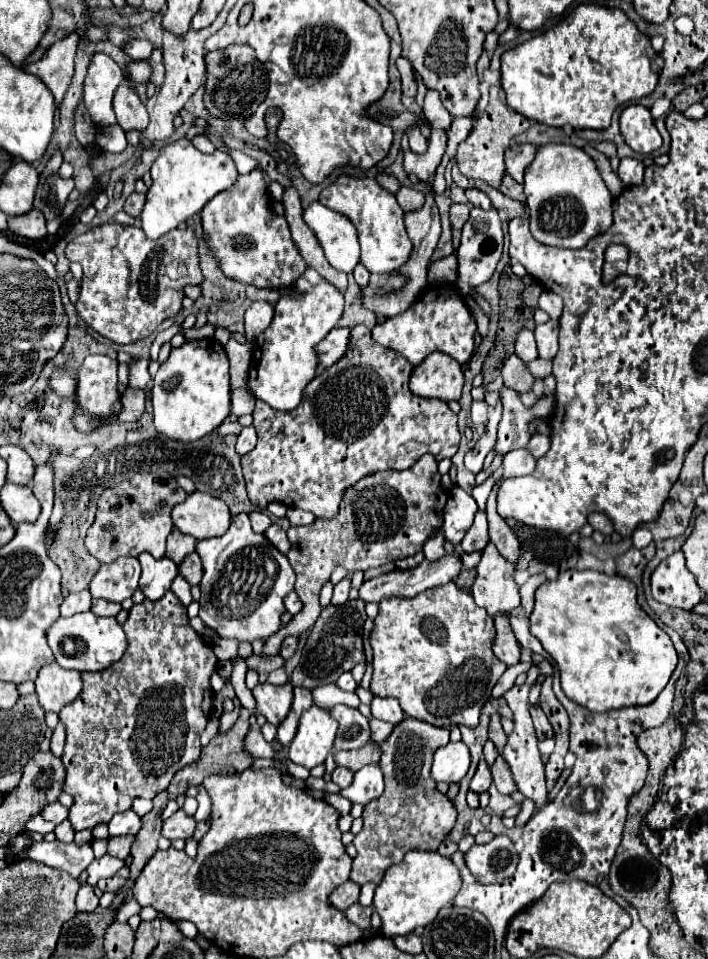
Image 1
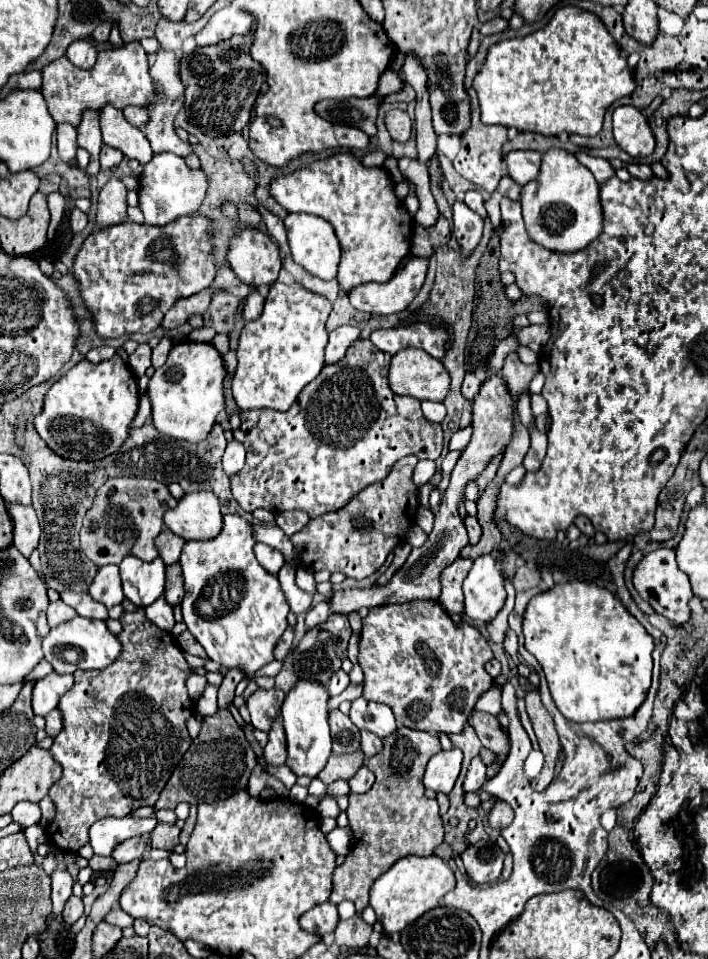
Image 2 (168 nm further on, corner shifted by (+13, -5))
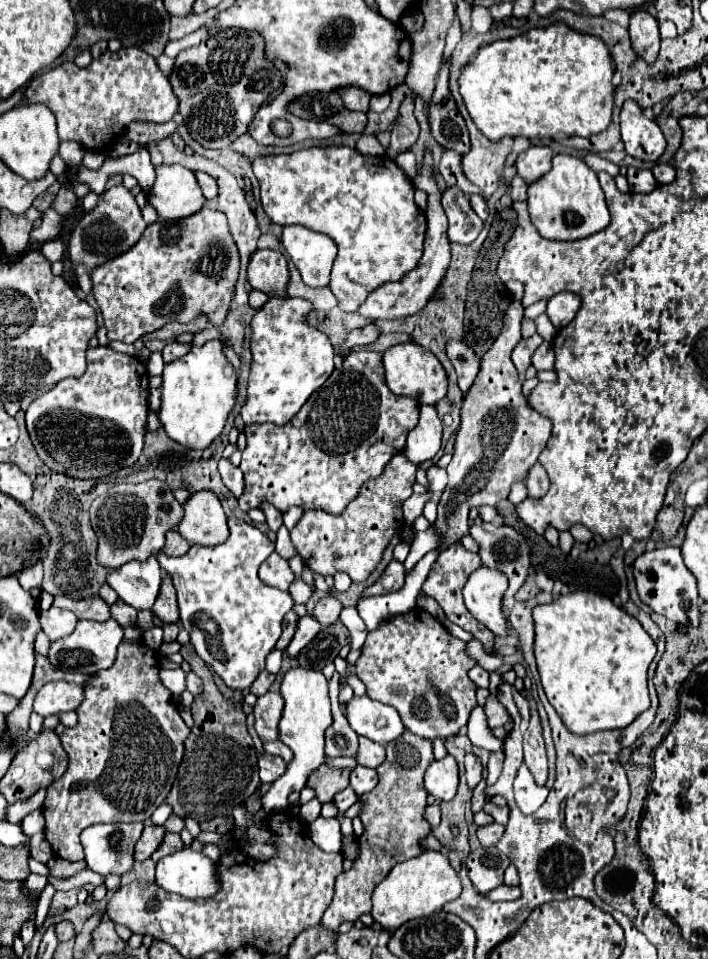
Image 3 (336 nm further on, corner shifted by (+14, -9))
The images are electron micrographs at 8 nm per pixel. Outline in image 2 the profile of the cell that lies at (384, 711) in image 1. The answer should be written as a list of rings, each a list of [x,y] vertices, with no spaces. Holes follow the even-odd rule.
[[[358,698],[352,702],[350,720],[360,730],[370,730],[380,738],[386,738],[388,734],[392,734],[396,730],[396,720],[394,720],[392,710],[386,704],[368,702],[364,698]]]

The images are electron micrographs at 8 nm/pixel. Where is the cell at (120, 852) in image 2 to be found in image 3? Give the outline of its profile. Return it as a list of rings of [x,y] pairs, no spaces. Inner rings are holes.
[[[145,822],[145,830],[143,830],[141,838],[137,840],[137,848],[135,848],[137,862],[147,860],[159,848],[159,844],[163,842],[165,832],[167,832],[165,826],[155,826],[151,822]]]

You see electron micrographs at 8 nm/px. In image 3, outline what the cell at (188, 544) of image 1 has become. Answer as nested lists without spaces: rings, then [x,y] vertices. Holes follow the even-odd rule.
[[[175,530],[167,532],[167,542],[165,542],[165,548],[163,548],[165,554],[169,554],[169,556],[183,556],[189,548],[191,548],[191,544],[179,532],[175,532]]]

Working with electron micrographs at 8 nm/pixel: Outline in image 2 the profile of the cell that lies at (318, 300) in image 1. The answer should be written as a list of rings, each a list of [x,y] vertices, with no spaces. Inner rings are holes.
[[[276,282],[270,286],[262,316],[254,322],[246,322],[238,344],[238,368],[232,378],[232,396],[242,410],[272,408],[288,410],[300,390],[314,380],[324,368],[324,348],[328,332],[324,330],[326,318],[332,312],[332,304],[302,284],[290,286]]]

